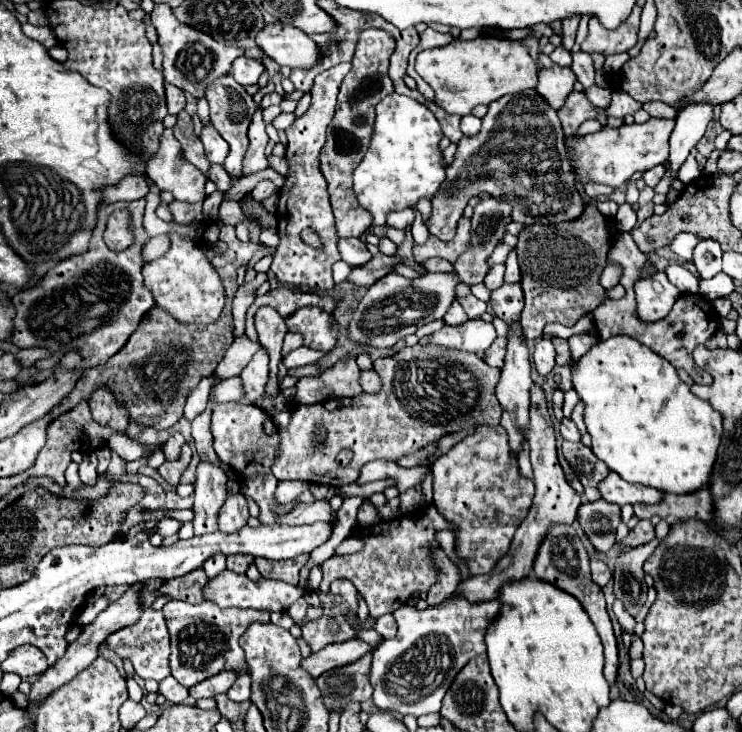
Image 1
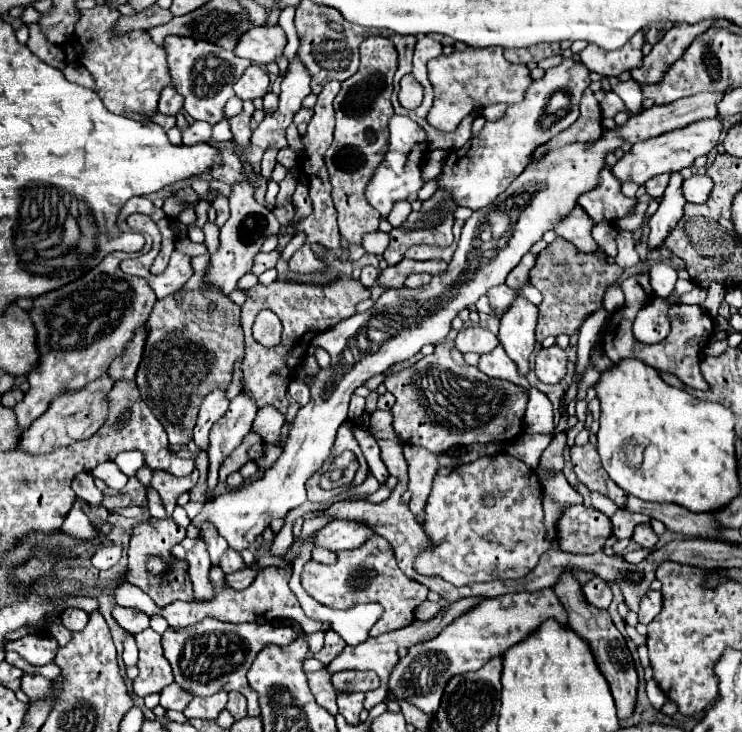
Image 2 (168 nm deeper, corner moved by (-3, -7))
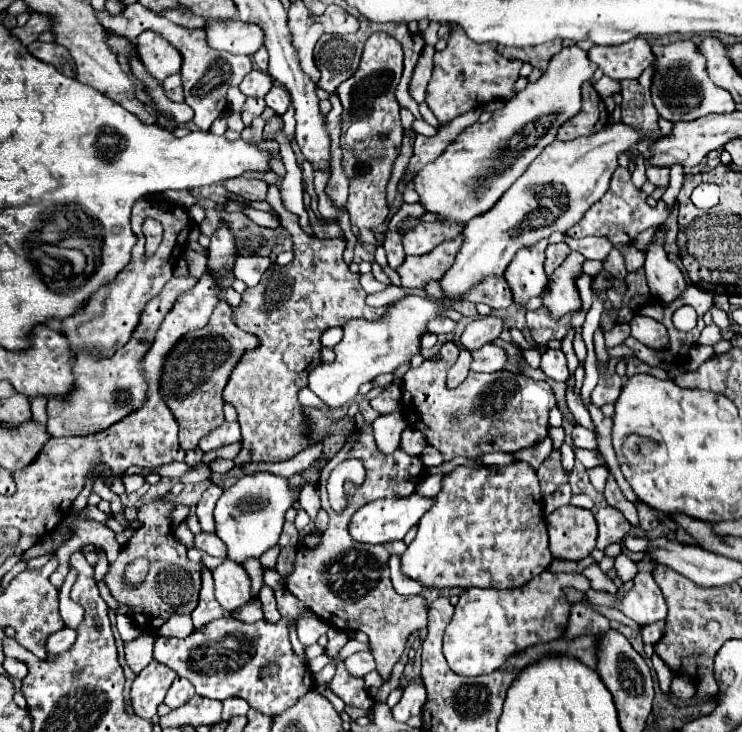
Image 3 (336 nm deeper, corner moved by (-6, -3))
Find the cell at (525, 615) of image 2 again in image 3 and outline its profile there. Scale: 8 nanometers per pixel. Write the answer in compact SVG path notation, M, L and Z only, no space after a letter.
M543 571L519 589L465 589L443 637L443 655L450 669L467 677L487 675L497 671L515 651L559 639L571 609L563 585L581 585L581 589L587 591L589 579L581 573L567 575Z

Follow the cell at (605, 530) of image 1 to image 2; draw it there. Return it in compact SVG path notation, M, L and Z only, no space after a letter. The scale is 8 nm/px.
M566 507L558 521L560 549L568 553L596 553L612 535L612 521L594 507Z

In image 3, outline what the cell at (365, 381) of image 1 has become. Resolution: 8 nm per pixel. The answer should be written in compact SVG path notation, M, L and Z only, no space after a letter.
M391 383L381 395L377 395L375 399L371 399L369 405L371 405L377 413L381 413L381 415L393 413L393 411L401 409L401 391L399 391L399 387Z

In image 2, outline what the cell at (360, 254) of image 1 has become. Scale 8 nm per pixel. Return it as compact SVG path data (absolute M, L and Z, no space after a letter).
M366 265L362 267L362 275L360 275L360 281L364 287L372 287L376 283L376 277L378 277L378 269L372 267L372 265Z

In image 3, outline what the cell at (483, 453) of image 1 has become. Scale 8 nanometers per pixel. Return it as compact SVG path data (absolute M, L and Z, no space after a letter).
M515 461L507 467L491 465L481 469L453 469L443 479L443 489L435 497L435 505L419 521L417 537L401 555L401 573L421 583L425 589L509 589L523 587L523 583L529 583L535 575L543 573L551 561L553 555L549 551L543 497L539 493L537 473L529 463Z

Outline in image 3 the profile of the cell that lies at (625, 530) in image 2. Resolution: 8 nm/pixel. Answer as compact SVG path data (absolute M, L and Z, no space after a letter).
M613 507L599 509L597 515L595 515L595 521L597 521L597 527L599 527L597 549L601 549L601 551L611 543L621 541L631 531L629 521L621 515L621 511L617 511Z

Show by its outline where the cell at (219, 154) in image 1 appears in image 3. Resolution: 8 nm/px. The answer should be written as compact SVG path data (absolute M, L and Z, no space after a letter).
M245 177L229 179L229 181L225 181L225 189L235 195L241 195L249 201L265 201L265 197L267 197L267 183L257 181L257 179L245 179Z

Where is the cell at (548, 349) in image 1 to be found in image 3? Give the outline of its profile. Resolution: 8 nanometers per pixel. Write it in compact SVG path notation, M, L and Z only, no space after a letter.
M547 349L541 355L541 369L545 375L549 375L555 381L567 381L569 369L567 369L567 359L561 349Z

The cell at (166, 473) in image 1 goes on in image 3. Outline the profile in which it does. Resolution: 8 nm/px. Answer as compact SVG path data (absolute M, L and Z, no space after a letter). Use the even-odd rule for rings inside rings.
M163 499L141 505L137 519L143 525L135 531L135 535L125 545L125 549L121 549L119 557L113 563L109 563L107 577L105 577L105 585L111 591L111 595L119 603L129 607L127 617L143 633L155 633L171 615L189 615L199 603L203 565L191 561L187 557L187 547L175 539L171 531L171 521L169 521L169 515L173 509L175 505ZM137 557L147 557L151 561L147 581L137 589L125 589L121 583L121 575L125 571L125 565Z

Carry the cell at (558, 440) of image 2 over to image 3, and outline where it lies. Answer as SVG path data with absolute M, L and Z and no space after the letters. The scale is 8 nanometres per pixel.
M553 451L551 457L545 459L545 463L541 463L537 477L539 477L543 497L551 495L561 483L567 483L567 475L561 467L561 453L559 451Z

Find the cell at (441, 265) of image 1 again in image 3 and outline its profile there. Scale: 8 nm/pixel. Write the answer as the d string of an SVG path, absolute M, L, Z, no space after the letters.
M463 237L451 239L435 247L435 251L421 257L407 257L405 263L397 269L401 275L401 283L407 289L425 289L429 281L439 281L451 269L459 247L463 245Z

